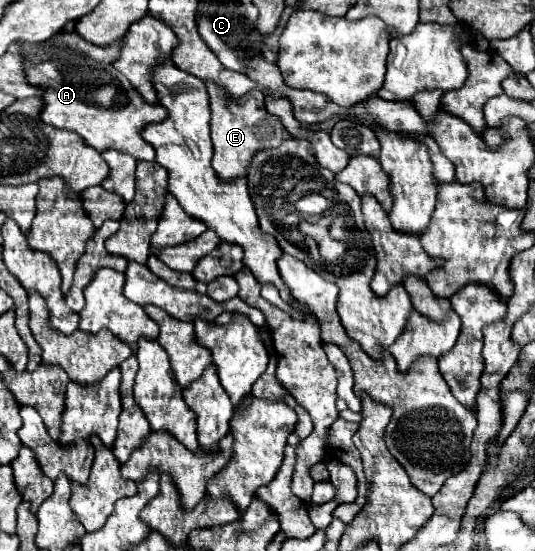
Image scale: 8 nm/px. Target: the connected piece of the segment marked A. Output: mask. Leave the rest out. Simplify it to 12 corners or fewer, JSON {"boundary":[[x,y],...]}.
{"boundary":[[26,64],[42,122],[152,162],[144,124],[166,120],[112,64]]}

